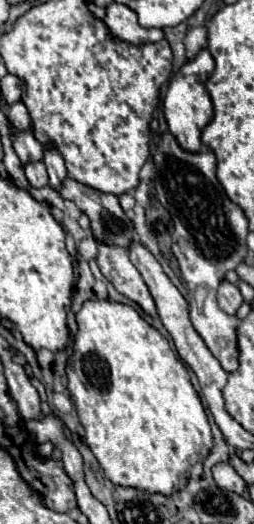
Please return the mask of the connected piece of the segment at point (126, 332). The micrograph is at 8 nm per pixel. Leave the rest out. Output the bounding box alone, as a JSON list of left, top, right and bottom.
[67,299,213,495]

